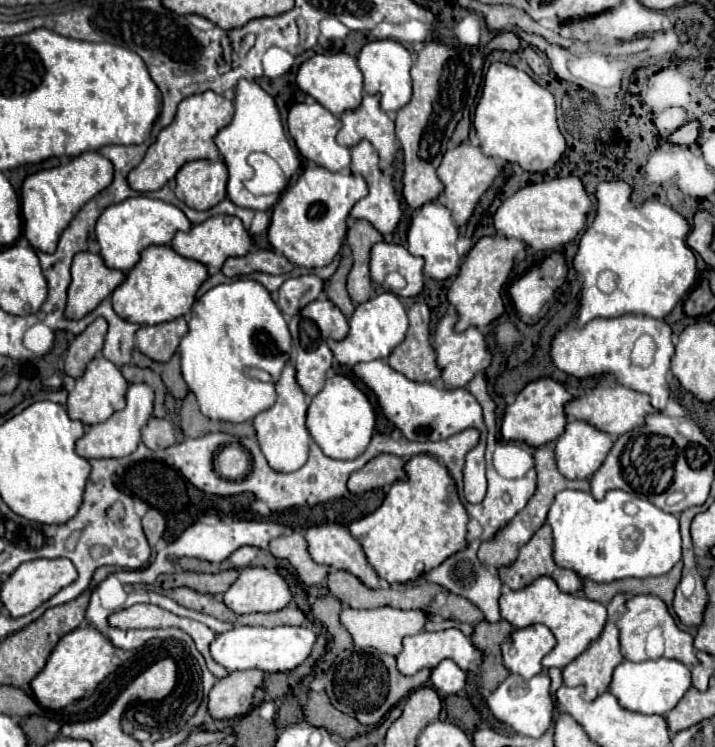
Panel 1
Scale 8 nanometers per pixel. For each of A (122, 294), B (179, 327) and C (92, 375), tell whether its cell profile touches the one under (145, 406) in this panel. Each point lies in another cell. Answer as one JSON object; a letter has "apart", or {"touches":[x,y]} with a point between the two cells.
{"A":"apart","B":"apart","C":{"touches":[114,411]}}

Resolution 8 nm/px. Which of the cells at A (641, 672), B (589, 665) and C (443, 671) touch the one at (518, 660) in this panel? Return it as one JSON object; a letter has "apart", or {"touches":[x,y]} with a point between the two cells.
{"A":"apart","B":"apart","C":"apart"}

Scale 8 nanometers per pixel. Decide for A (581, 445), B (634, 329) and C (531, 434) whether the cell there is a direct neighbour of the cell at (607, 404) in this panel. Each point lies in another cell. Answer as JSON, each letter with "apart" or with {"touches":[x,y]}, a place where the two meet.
{"A":{"touches":[592,425]},"B":{"touches":[641,393]},"C":{"touches":[565,406]}}

